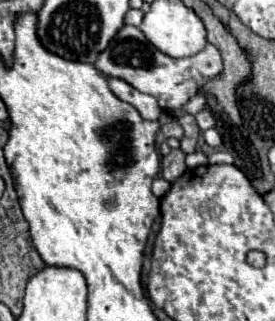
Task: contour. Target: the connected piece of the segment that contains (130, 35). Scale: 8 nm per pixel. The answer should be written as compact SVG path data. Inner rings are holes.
M124 25L112 43L98 55L94 67L104 75L104 77L114 77L130 83L134 89L140 93L148 93L156 97L158 105L164 111L176 111L180 109L188 99L192 99L198 89L212 77L222 73L222 57L220 51L214 45L206 45L202 51L198 51L192 57L182 57L174 59L158 51L146 37L144 33L134 27L134 25Z

